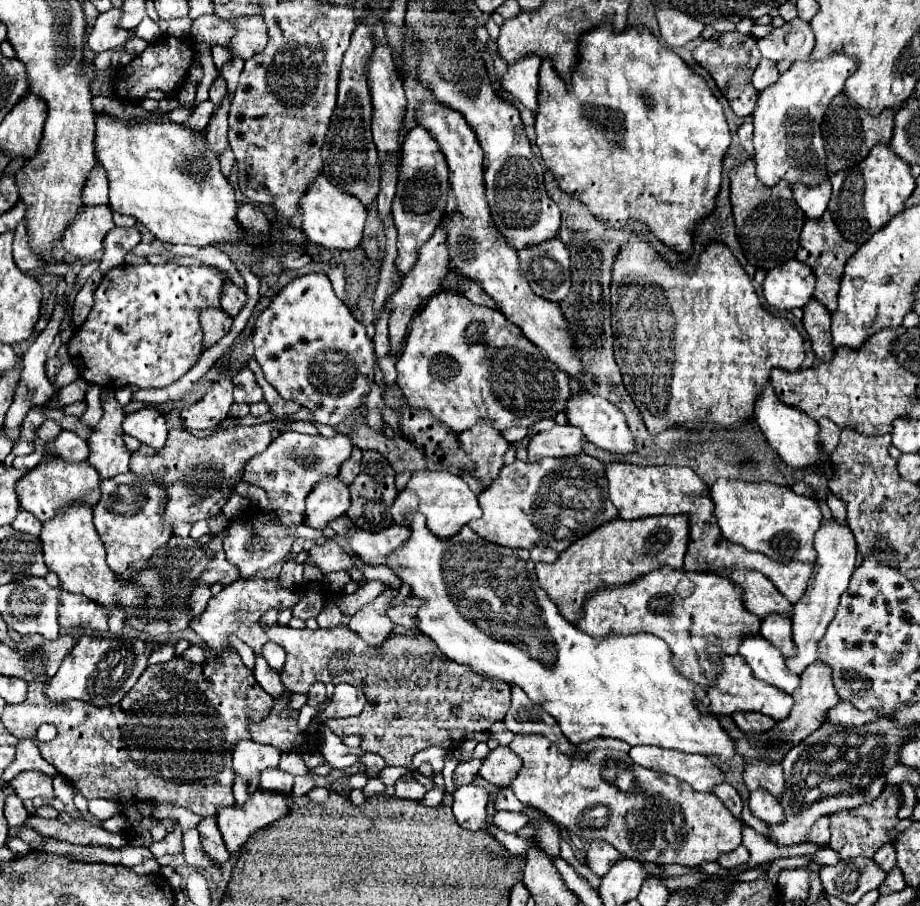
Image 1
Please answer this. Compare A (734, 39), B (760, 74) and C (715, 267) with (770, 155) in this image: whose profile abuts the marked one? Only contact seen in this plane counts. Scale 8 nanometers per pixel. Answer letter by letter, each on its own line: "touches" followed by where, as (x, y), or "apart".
A: touches (756, 102)
B: touches (770, 84)
C: apart

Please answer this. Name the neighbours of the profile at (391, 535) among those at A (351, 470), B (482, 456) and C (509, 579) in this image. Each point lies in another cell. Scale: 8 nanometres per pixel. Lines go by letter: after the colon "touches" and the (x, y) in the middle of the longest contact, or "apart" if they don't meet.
A: apart
B: apart
C: touches (398, 546)

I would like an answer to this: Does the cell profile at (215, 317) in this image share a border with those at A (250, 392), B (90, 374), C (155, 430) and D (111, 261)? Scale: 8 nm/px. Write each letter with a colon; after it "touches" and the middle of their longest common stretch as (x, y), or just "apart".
A: apart
B: touches (200, 322)
C: apart
D: apart

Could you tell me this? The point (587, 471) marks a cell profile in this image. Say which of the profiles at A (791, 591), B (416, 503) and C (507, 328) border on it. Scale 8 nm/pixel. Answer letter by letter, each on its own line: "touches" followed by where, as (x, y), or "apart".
A: touches (607, 490)
B: touches (479, 508)
C: apart

